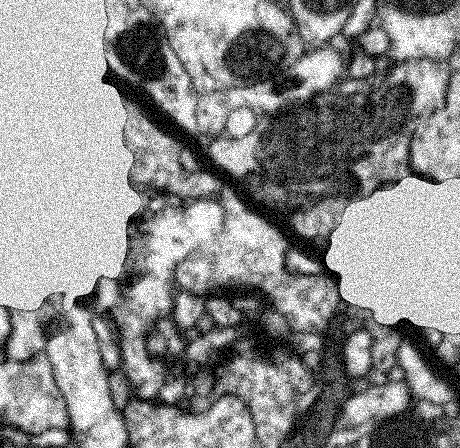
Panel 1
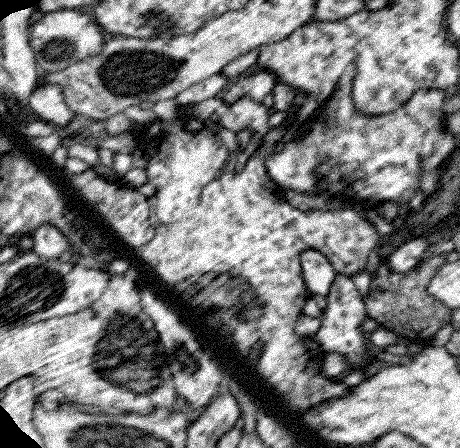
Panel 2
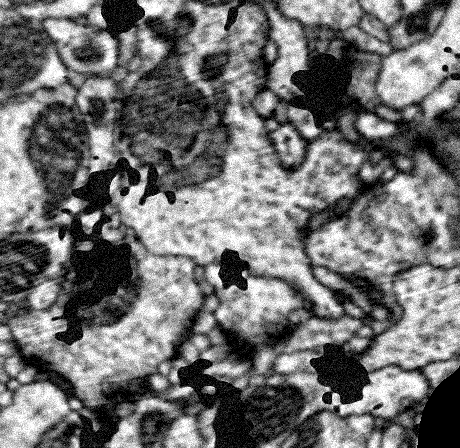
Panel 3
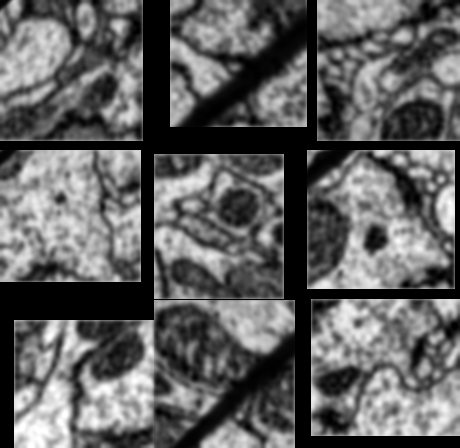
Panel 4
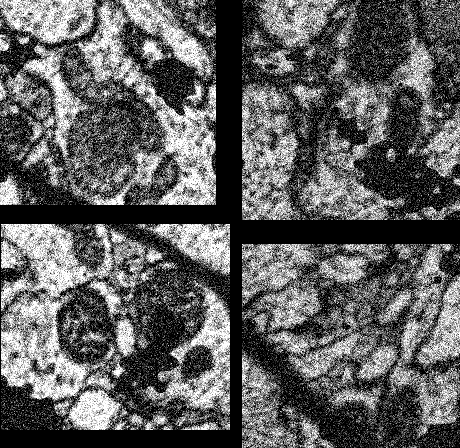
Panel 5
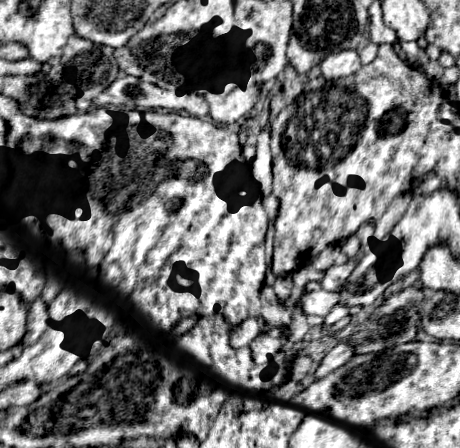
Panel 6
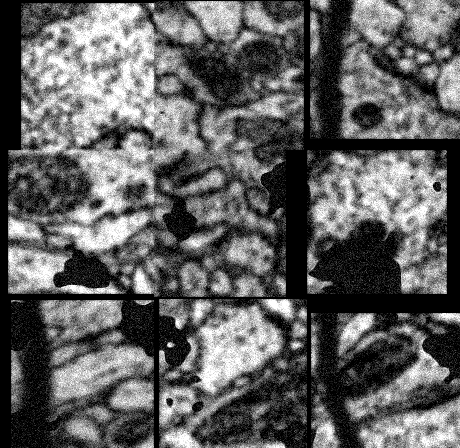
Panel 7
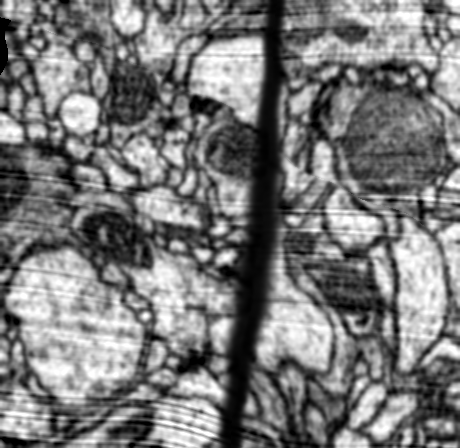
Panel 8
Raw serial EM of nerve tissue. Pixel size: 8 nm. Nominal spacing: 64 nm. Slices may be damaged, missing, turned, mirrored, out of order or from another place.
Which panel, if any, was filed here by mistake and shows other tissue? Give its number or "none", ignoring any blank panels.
8

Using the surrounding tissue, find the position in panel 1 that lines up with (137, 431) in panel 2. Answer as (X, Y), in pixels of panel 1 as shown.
(313, 12)

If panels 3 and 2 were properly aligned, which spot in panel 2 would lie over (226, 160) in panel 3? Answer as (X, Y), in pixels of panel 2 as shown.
(254, 283)

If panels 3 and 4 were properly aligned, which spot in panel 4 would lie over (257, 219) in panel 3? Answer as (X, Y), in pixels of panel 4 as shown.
(48, 224)

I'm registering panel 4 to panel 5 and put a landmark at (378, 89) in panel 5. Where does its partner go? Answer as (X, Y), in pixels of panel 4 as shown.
(128, 83)

